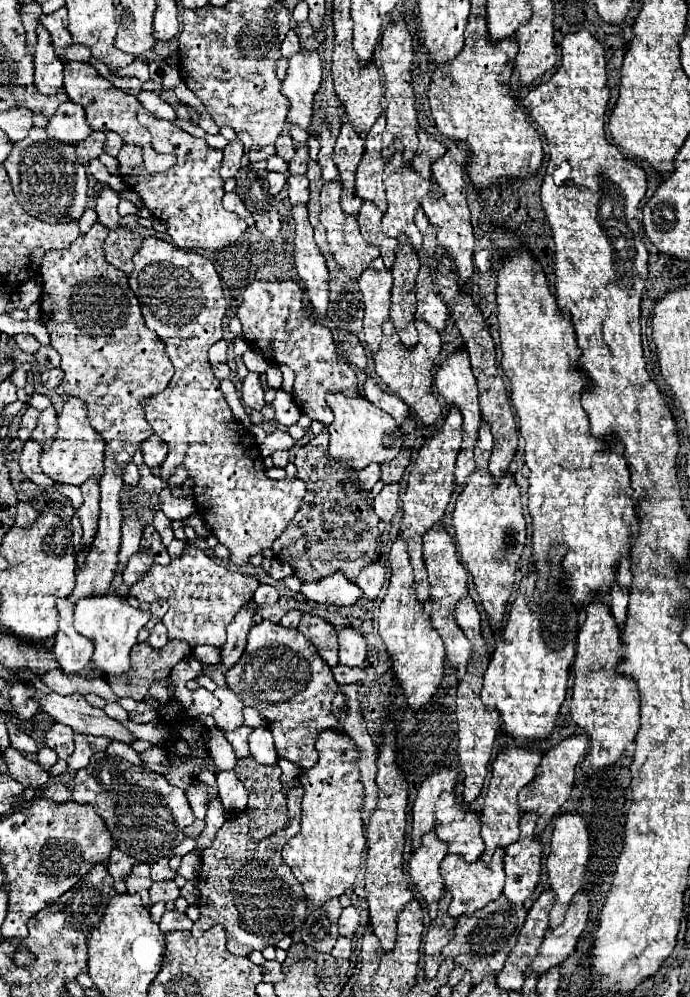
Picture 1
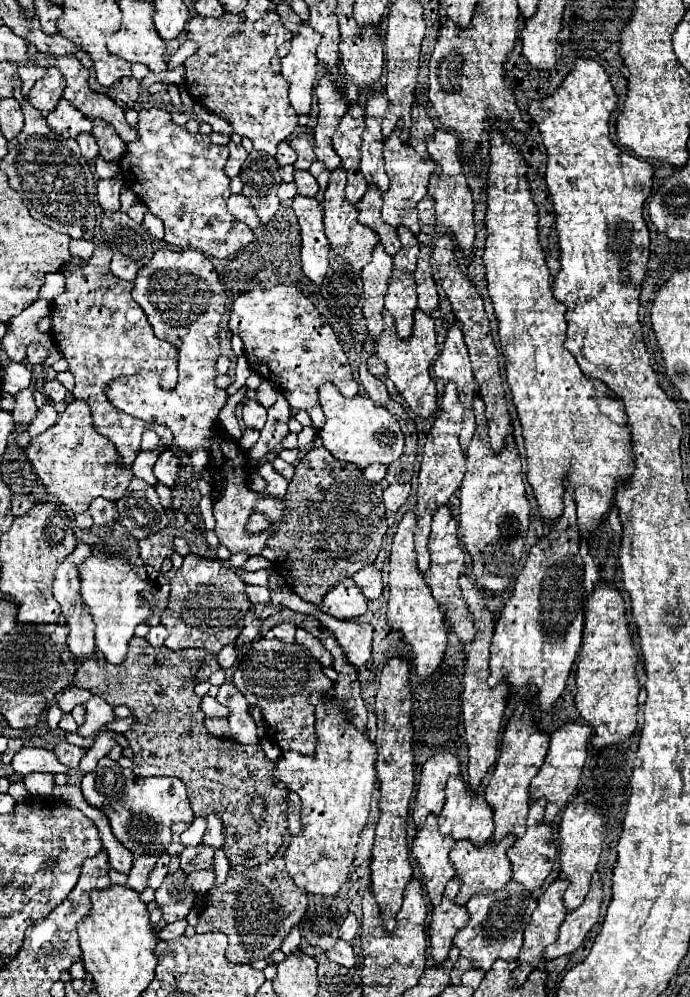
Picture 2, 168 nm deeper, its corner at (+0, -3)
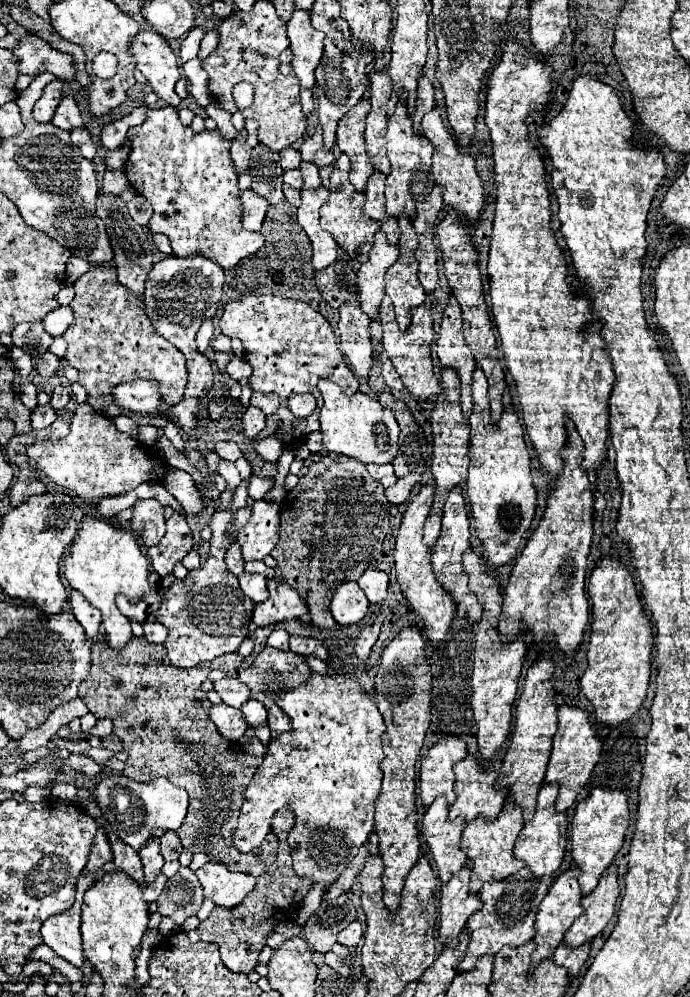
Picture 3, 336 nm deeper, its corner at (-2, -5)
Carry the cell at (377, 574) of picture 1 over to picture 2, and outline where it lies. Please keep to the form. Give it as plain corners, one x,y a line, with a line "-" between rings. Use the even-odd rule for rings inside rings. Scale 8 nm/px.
365,566
361,572
353,576
353,582
359,586
363,596
367,600
375,600
383,592
383,582
381,582
381,572
375,566

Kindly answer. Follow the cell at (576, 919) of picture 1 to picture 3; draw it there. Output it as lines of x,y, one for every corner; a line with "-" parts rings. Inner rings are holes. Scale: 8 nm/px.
609,866
597,888
583,896
583,908
585,914
579,916
573,926
569,928
569,932
565,934
565,944
567,946
581,946
585,942
591,942
611,920
613,912
615,912
615,902
619,898
619,874
617,874
617,866

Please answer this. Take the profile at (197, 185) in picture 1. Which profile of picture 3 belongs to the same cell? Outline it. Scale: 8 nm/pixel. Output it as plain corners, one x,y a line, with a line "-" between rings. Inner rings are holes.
167,106
149,110
145,122
131,128
127,138
131,152
125,174
135,192
145,196
153,206
149,230
165,234
175,256
205,254
229,270
263,246
261,232
249,232
241,226
239,174
229,154
231,140
223,138
219,130
193,132
191,126
181,124
179,110

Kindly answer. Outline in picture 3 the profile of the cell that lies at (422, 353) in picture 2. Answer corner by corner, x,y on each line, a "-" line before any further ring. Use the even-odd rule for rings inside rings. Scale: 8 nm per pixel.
385,296
379,308
379,316
381,316
381,324
383,324
383,346
385,352
389,356
389,360
393,362
397,374
401,376
405,388
411,392
411,396
427,400
439,394
439,380
433,372
433,364
431,364
431,342
433,342
433,316
431,312
421,304
413,308
413,322
407,330
399,330
397,322
395,322
395,312
393,312
393,304
391,300

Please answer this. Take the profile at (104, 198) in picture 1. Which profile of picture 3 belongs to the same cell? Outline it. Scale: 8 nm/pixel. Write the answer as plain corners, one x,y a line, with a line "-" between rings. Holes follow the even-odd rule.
109,168
109,170
105,172
105,176
103,176
103,184
101,184
103,192
119,196
127,186
129,186
129,180
127,180
123,168
117,168
117,170

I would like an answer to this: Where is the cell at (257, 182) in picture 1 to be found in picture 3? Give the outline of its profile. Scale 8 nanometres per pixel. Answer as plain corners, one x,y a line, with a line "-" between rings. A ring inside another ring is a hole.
257,144
251,152
249,172
253,176
253,190
267,198
269,204
283,202
283,168
279,166
279,154
271,148

